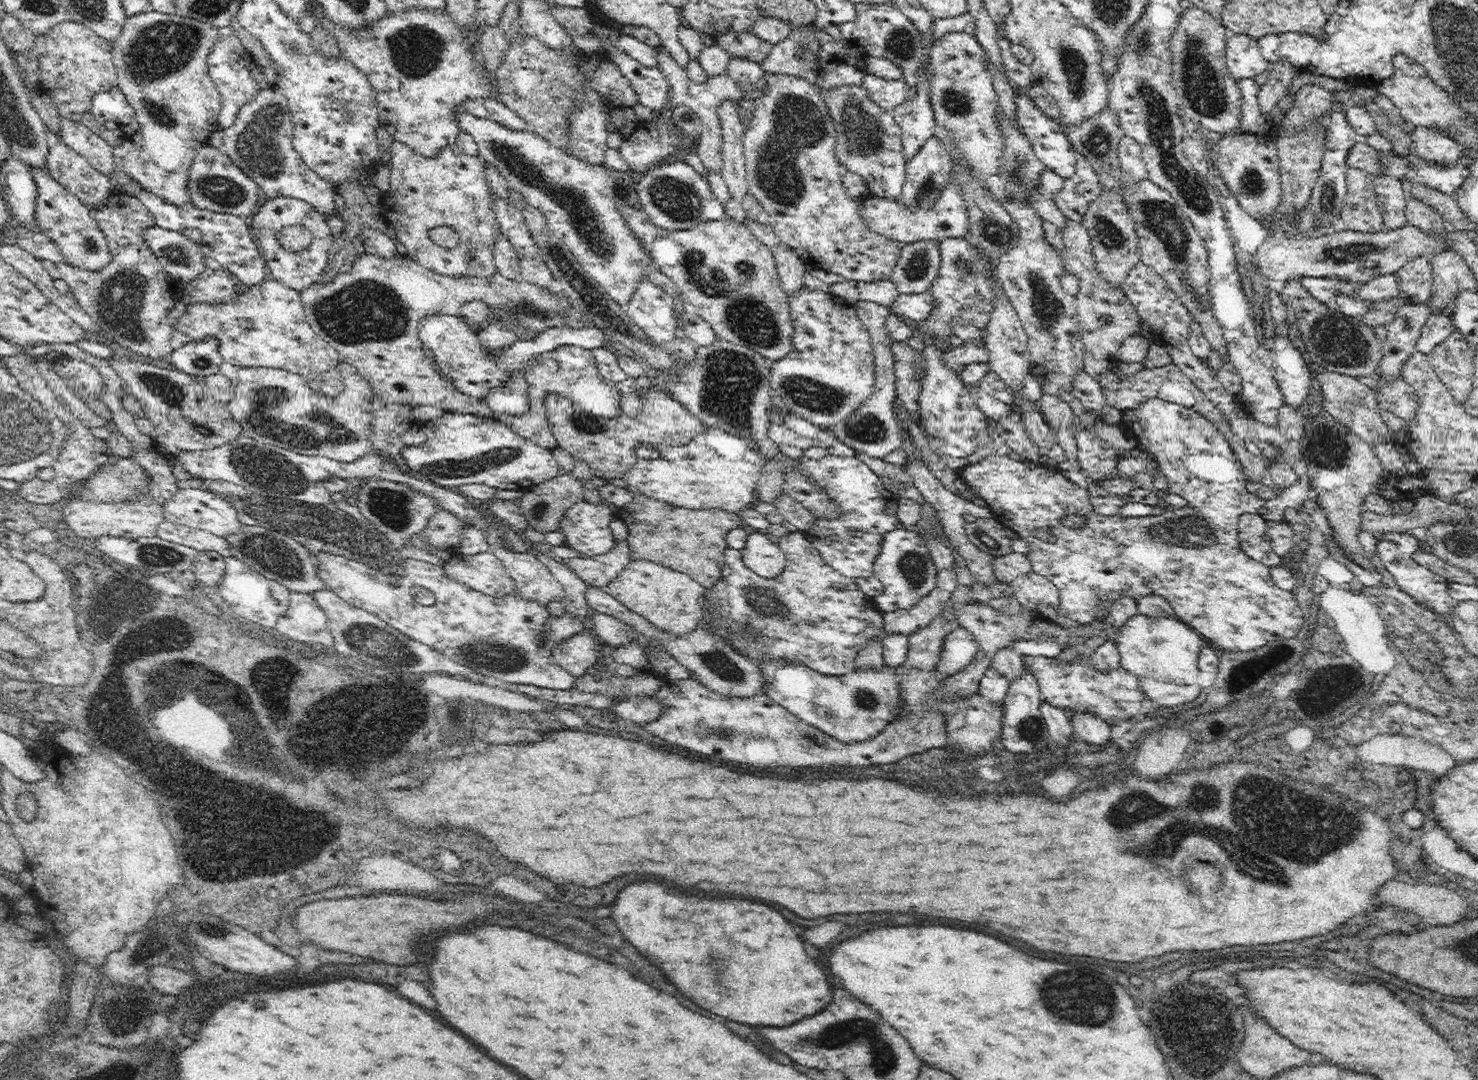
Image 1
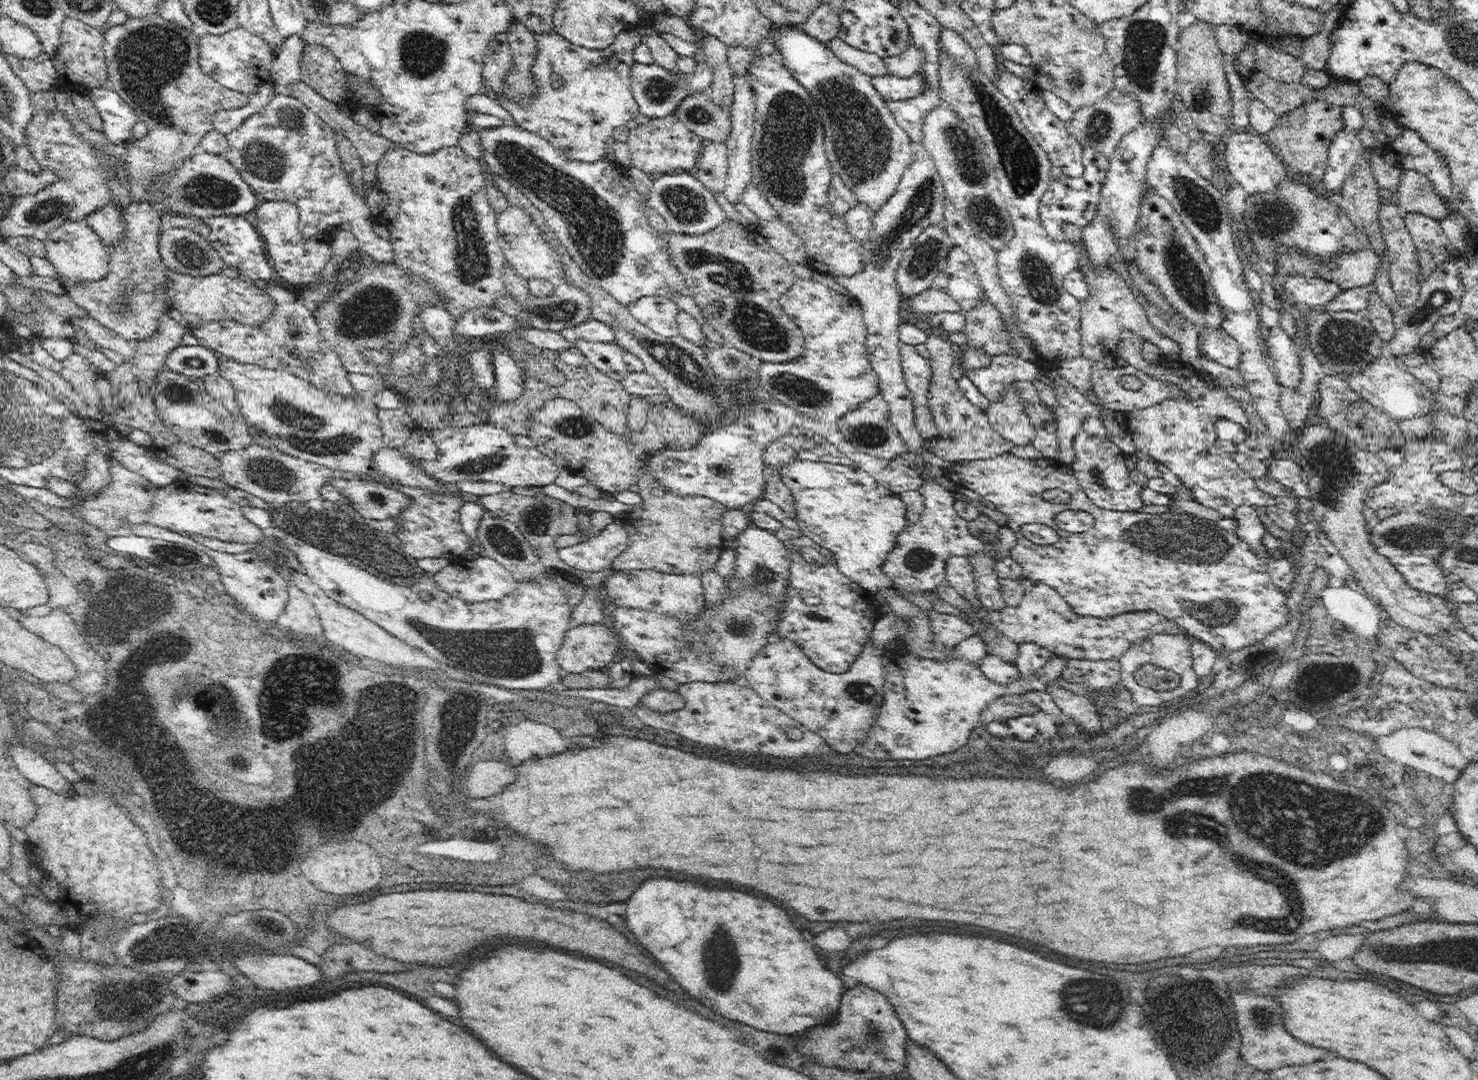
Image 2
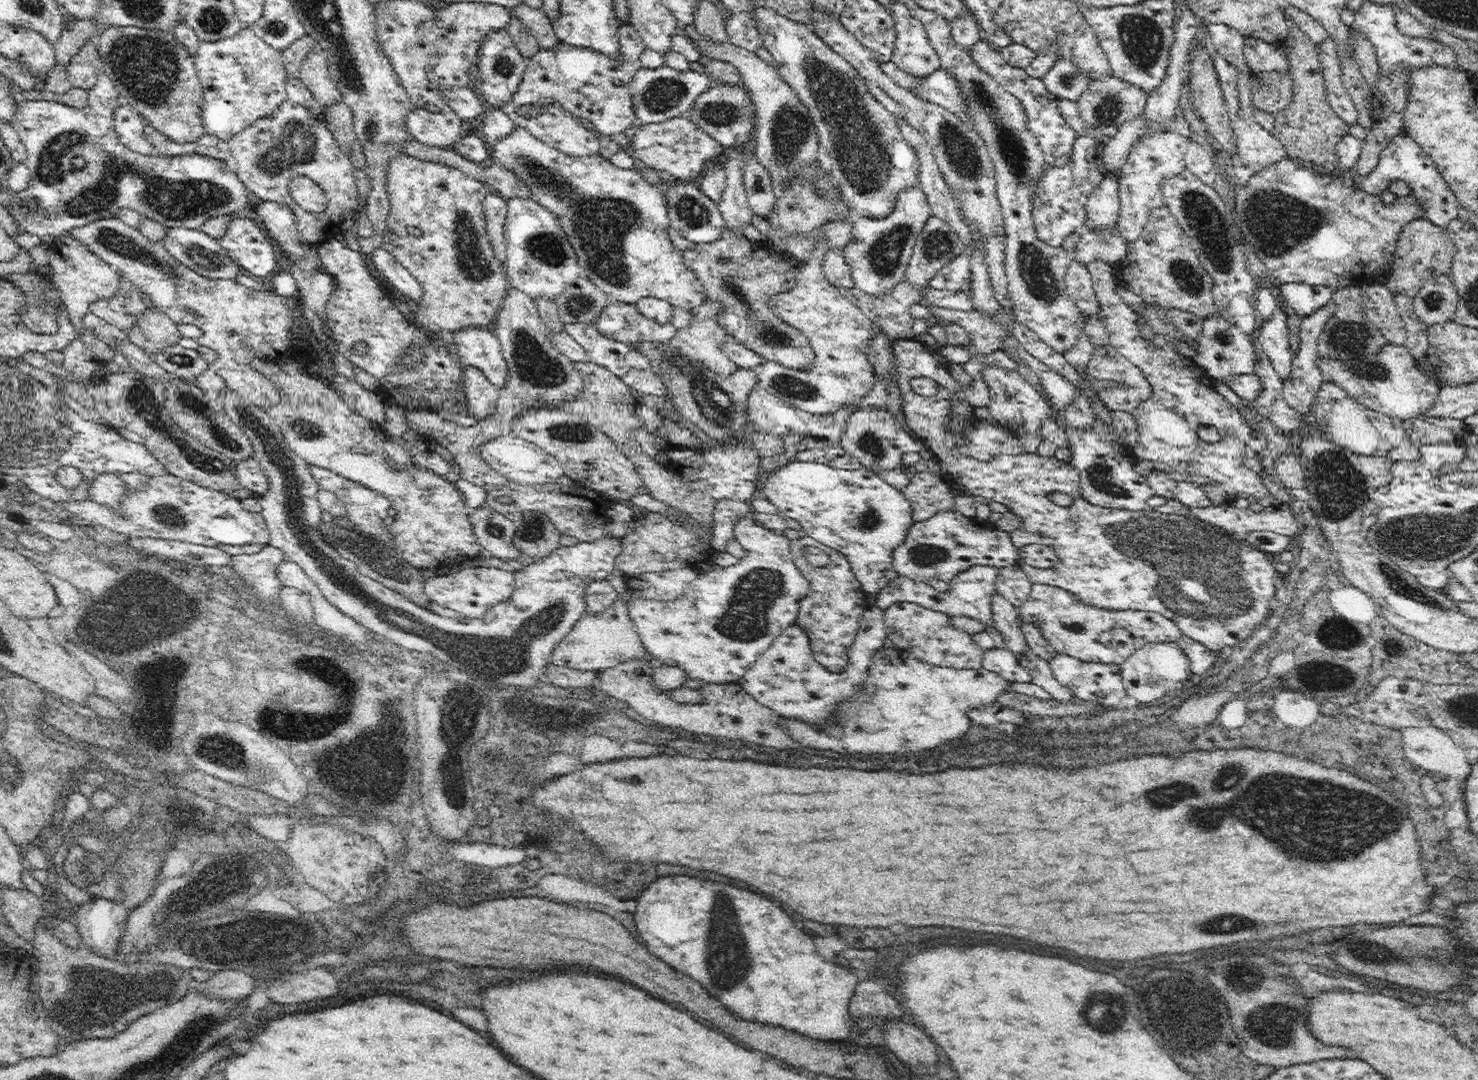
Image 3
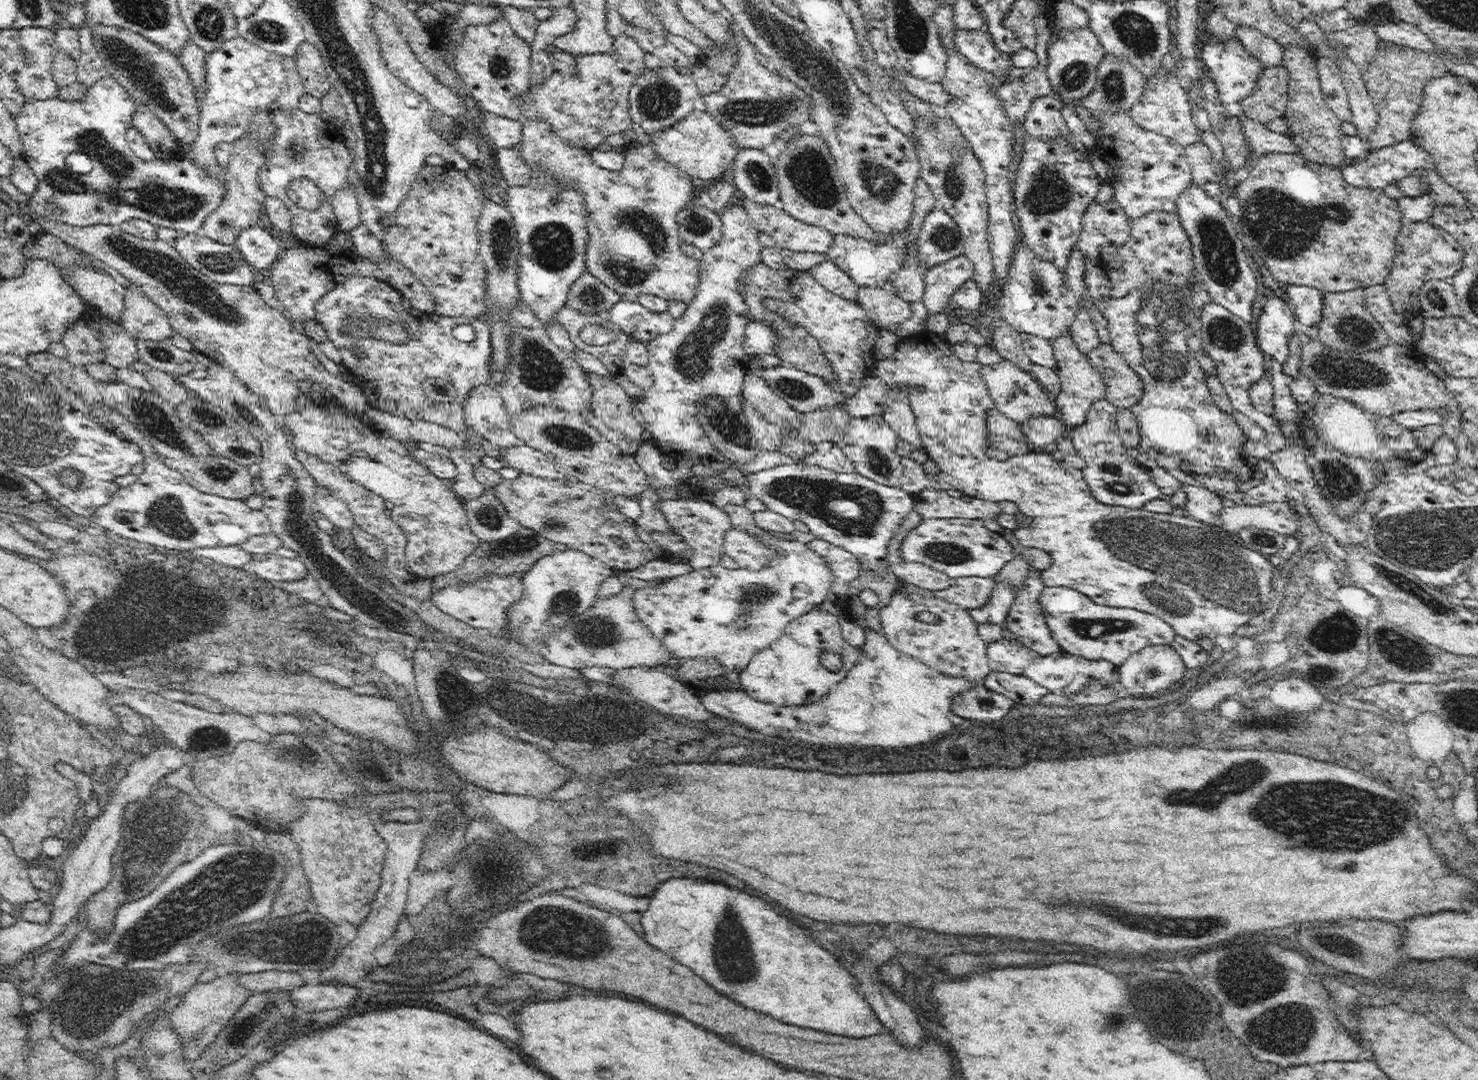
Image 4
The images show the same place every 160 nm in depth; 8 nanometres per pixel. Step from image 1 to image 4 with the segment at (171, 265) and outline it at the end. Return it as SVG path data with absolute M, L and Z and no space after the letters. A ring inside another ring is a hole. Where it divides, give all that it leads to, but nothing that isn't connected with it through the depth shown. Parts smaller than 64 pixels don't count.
M196 233L180 235L173 245L185 262L214 282L236 286L254 286L256 280L263 277L255 268L248 265L237 245L223 245L210 240L206 235L200 236Z

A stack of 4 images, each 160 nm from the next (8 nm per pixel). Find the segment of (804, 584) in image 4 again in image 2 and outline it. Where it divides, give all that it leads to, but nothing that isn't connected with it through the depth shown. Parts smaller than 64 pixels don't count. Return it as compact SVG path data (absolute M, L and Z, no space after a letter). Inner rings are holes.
M748 527L736 536L735 564L730 574L722 575L722 591L719 602L704 602L699 614L690 619L668 615L641 607L613 606L610 616L617 624L624 647L636 651L655 673L662 672L667 678L684 684L690 682L742 682L750 662L766 645L776 638L781 620L786 614L791 587L791 559L783 541L769 529Z

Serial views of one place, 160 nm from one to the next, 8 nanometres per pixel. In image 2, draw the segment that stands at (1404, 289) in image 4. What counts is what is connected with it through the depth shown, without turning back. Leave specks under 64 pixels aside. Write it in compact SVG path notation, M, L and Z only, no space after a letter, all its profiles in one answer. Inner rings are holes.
M1410 213L1404 215L1403 224L1415 248L1414 272L1416 283L1423 283L1438 266L1454 261L1456 246L1443 232L1439 221L1427 216Z

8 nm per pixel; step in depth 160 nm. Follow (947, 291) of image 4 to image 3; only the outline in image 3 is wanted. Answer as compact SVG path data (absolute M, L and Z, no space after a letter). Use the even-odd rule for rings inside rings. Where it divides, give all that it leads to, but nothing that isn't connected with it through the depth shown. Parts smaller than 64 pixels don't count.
M963 252L954 261L946 264L936 275L930 279L931 289L938 291L969 290L971 278L971 267L967 252Z

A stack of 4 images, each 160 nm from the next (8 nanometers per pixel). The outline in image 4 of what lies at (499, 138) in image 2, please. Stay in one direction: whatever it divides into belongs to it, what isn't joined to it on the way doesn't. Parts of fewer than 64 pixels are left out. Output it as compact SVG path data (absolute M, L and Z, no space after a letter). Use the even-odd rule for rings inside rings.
M531 115L523 122L524 139L520 151L528 164L534 160L542 160L549 164L553 170L561 173L561 178L578 180L582 183L582 191L586 192L586 206L590 211L589 220L589 249L587 250L587 270L592 275L602 280L610 288L620 294L654 294L670 300L683 300L687 303L693 297L695 287L698 284L699 262L693 260L680 249L682 242L679 233L678 215L686 206L694 202L695 189L692 184L692 176L685 170L666 161L651 143L646 146L632 143L628 144L626 160L620 171L608 171L596 166L591 161L591 155L586 149L578 149L566 143L554 124L542 115Z

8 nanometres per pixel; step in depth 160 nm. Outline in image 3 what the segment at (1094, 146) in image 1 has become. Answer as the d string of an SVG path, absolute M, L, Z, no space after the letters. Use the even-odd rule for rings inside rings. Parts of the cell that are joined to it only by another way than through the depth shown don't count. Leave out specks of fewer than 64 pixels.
M1112 72L1094 77L1088 90L1077 100L1078 110L1090 136L1098 138L1103 144L1117 134L1118 128L1129 119L1141 116L1147 104L1147 90L1128 82Z

